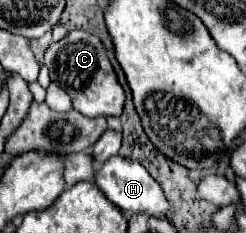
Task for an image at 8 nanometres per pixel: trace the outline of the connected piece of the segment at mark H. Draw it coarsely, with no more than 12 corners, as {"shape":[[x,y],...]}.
{"shape":[[111,157],[95,177],[121,211],[167,217],[171,201],[147,169]]}

